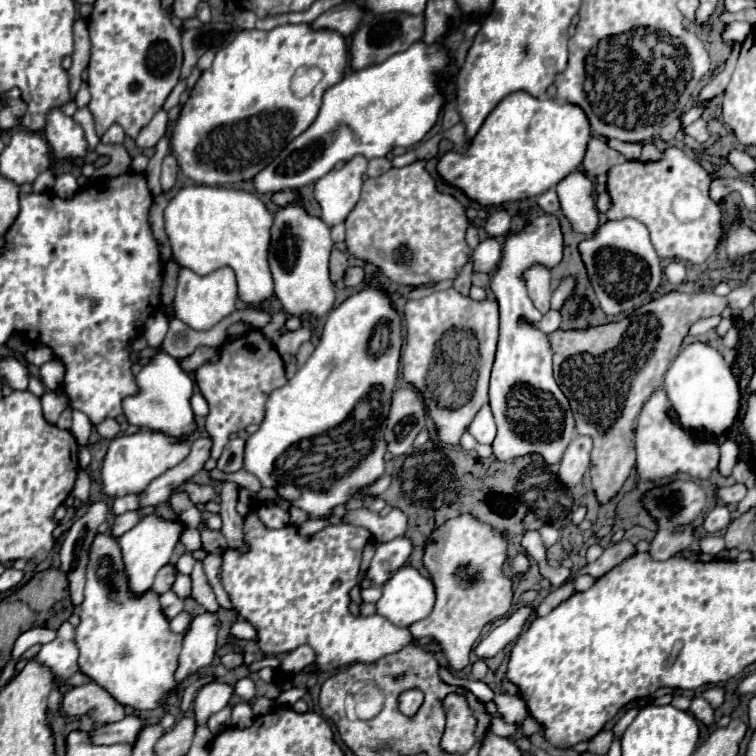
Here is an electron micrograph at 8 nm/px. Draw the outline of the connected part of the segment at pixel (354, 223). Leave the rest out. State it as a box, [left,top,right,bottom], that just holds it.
[346,160,474,288]

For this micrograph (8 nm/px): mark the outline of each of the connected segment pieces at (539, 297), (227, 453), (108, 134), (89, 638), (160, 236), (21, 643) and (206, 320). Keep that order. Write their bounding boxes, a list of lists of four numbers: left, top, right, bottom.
[[524,264,550,314],[216,438,246,474],[100,124,124,144],[76,534,184,710],[150,194,172,260],[12,626,54,660],[174,268,236,330]]

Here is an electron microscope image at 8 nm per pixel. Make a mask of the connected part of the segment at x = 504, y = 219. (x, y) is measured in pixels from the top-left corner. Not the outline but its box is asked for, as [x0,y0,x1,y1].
[484,210,512,236]

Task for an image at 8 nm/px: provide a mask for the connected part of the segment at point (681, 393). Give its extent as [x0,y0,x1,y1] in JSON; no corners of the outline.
[666,342,740,434]

